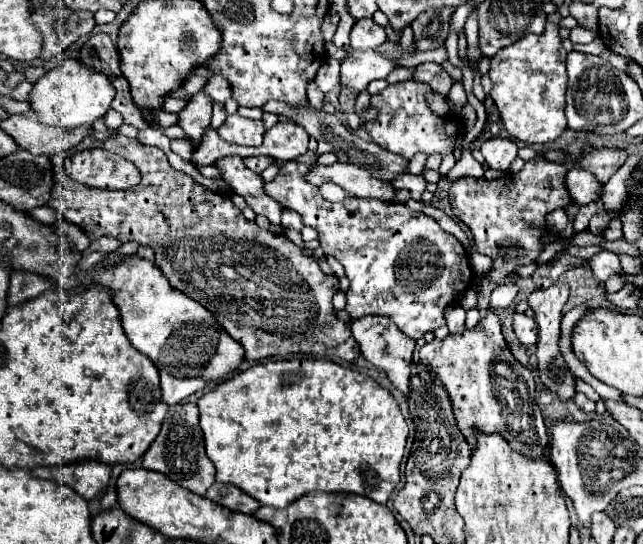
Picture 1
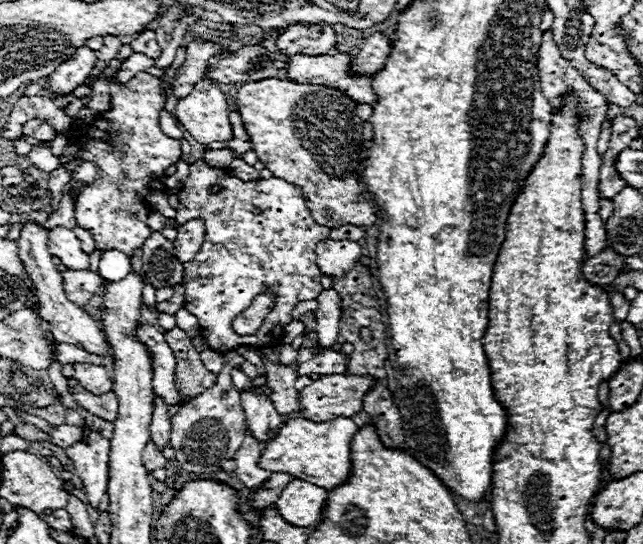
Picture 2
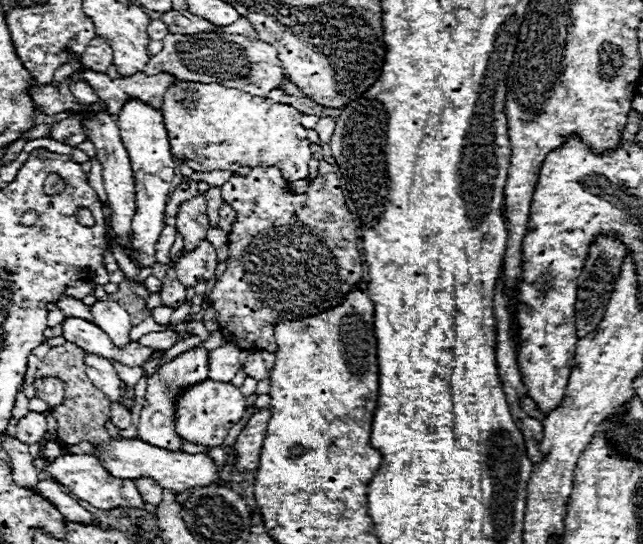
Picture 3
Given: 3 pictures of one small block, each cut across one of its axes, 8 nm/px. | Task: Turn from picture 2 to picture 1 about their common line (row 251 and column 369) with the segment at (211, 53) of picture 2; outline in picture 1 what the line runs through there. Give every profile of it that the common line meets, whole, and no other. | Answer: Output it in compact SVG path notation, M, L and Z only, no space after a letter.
M414 80L390 84L386 90L370 98L370 106L378 110L378 116L362 124L362 128L378 146L386 148L388 152L398 152L400 156L406 156L406 160L410 160L418 152L424 152L426 156L452 154L456 142L464 134L462 118L456 114L448 116L436 114L428 104L428 96L432 94L432 90L424 88L426 88L424 84L418 84Z

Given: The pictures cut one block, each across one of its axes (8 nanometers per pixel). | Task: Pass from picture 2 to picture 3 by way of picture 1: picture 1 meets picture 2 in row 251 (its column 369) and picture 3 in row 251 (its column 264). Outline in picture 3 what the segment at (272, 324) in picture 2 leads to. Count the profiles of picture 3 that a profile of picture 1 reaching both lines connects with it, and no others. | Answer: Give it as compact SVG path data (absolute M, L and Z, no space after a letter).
M194 196L180 206L176 216L176 228L184 236L184 252L192 252L206 238L208 216L204 196Z

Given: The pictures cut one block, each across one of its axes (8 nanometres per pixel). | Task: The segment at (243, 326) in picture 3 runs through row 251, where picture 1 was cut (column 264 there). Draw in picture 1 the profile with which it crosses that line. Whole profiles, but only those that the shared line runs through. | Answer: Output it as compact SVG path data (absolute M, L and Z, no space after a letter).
M86 136L74 149L52 156L56 186L52 188L50 206L56 208L68 222L80 226L88 238L94 242L100 236L114 236L120 242L138 242L140 246L150 246L156 254L156 266L170 280L172 288L184 292L188 298L200 302L206 310L214 314L218 324L244 348L244 358L258 362L270 356L284 354L312 354L318 358L354 362L360 352L358 344L346 322L334 316L332 296L338 290L338 278L326 276L318 262L310 256L304 256L298 246L294 246L284 234L272 234L262 230L256 222L248 222L242 212L230 202L228 196L214 194L196 184L188 174L174 170L160 148L144 146L136 138L110 136L100 142L100 147L126 158L132 162L142 176L142 182L136 188L122 190L94 190L78 182L72 182L64 174L64 160L79 151L91 148L94 139Z

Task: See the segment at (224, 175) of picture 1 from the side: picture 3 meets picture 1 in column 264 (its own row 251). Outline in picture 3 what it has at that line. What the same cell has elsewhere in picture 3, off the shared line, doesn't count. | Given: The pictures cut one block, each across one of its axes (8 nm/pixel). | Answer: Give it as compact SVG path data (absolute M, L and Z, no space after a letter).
M206 240L194 252L182 254L172 264L172 268L176 270L180 282L184 282L186 288L194 286L200 278L210 280L212 274L214 274L214 270L216 270L216 266L218 266L216 248L210 242L206 242Z

